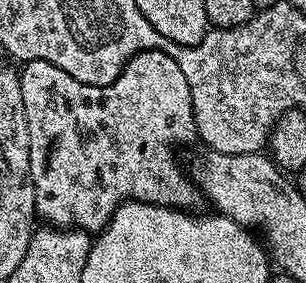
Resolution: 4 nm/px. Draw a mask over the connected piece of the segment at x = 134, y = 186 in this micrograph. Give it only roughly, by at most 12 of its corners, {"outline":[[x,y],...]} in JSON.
{"outline":[[158,49],[110,85],[20,66],[36,216],[196,210],[191,87]]}

